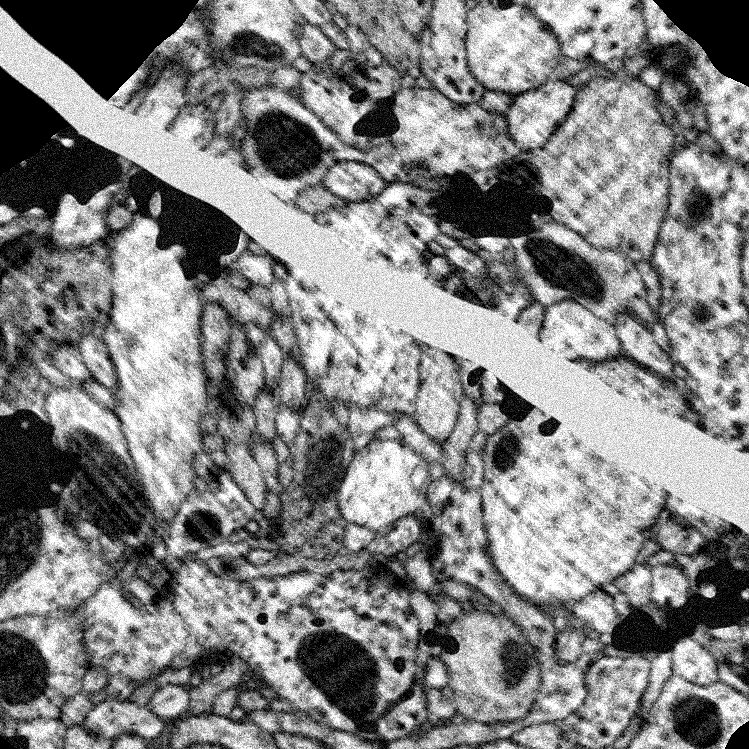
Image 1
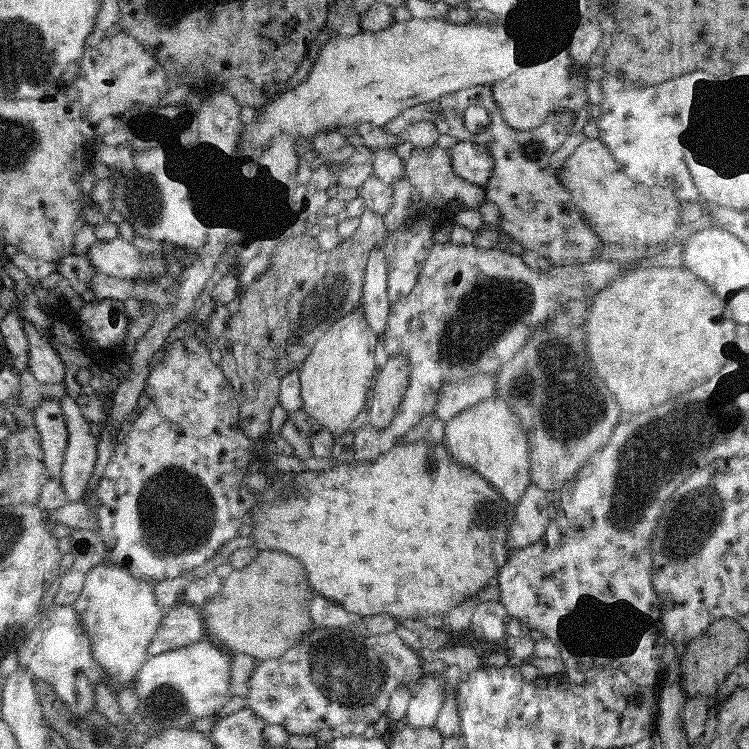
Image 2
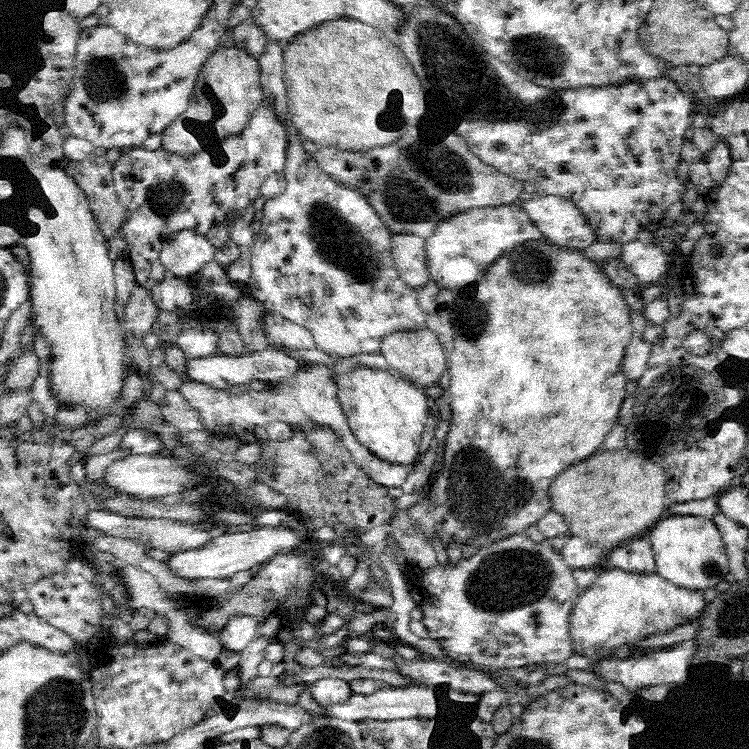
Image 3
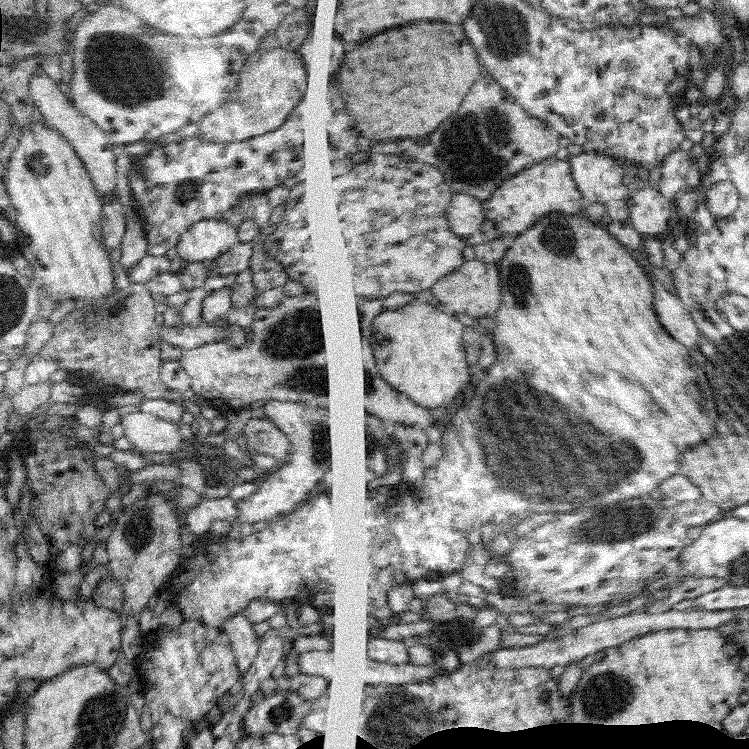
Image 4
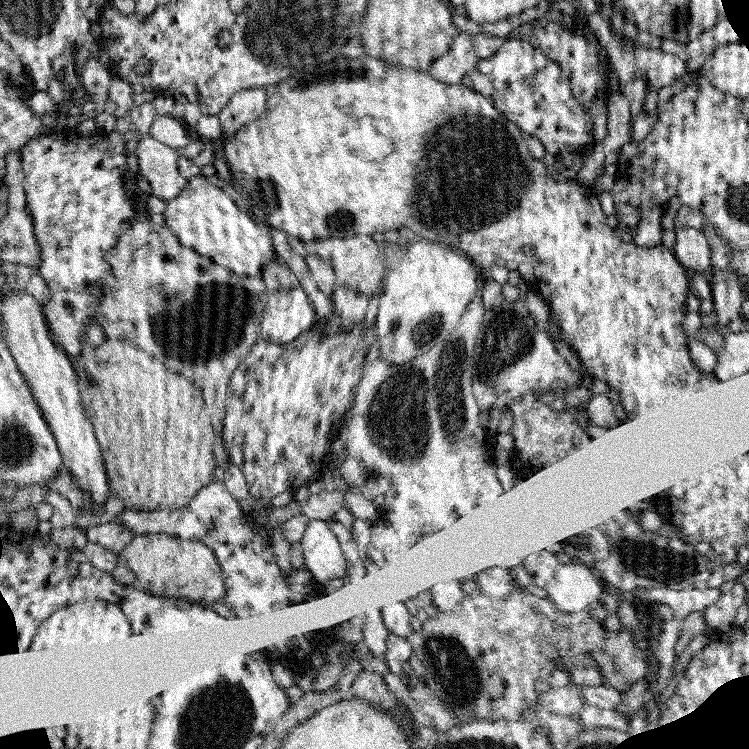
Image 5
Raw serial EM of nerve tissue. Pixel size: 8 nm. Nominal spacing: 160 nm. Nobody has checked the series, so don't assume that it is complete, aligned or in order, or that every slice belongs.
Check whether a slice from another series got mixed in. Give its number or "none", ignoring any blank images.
none

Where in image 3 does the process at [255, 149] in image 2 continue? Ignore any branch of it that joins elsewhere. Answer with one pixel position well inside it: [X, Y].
[73, 277]

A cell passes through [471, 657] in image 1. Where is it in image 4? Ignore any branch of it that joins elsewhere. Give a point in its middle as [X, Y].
[738, 472]

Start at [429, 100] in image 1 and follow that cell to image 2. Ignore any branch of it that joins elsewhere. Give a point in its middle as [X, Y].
[626, 213]

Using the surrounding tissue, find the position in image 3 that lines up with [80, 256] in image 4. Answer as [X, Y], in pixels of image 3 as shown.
[71, 247]

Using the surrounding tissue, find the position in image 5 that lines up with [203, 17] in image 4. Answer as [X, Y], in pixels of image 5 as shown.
[119, 629]

